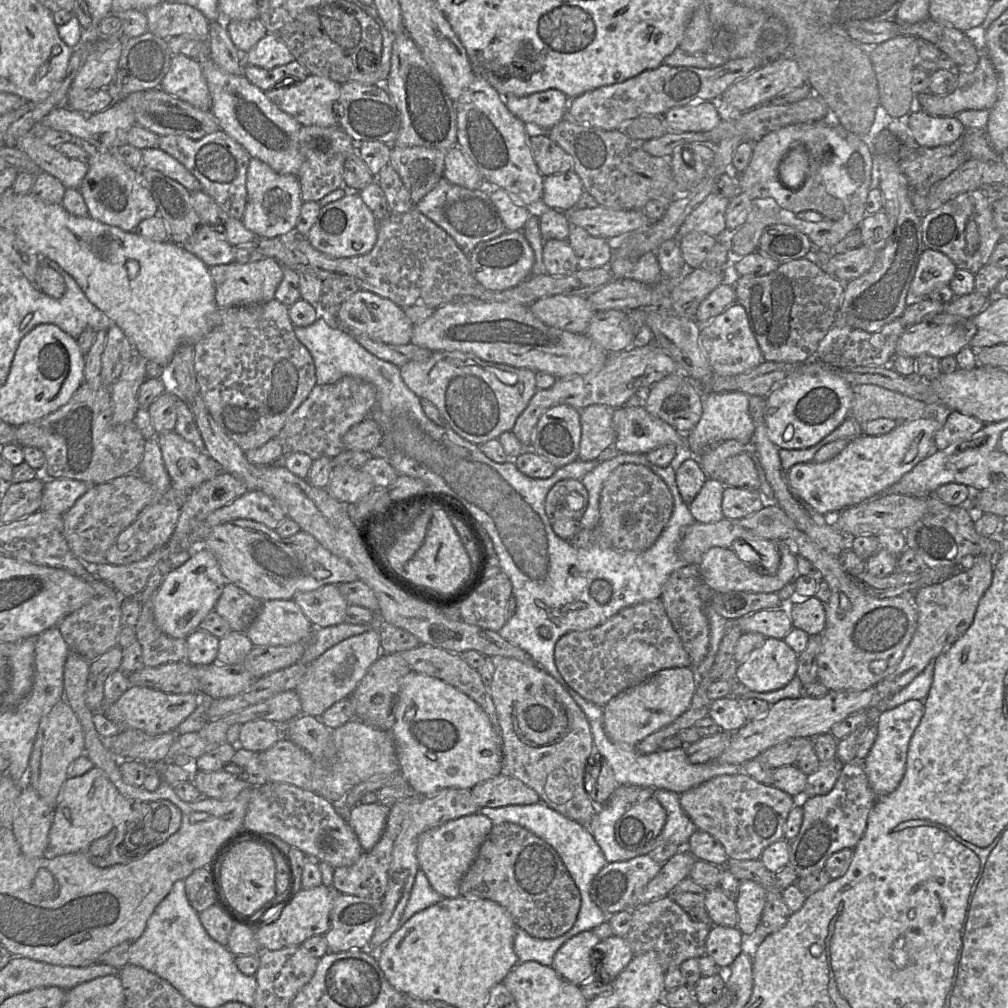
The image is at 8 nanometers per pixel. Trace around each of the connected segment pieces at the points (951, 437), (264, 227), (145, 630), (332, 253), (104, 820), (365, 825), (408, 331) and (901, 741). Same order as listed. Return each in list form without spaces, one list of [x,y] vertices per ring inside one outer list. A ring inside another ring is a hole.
[[[950,411],[943,418],[943,426],[934,435],[935,449],[942,451],[952,444],[983,441],[983,438],[974,439],[984,423],[980,420],[963,415],[957,411]]]
[[[250,158],[246,178],[247,202],[241,219],[257,237],[275,238],[295,231],[300,215],[301,190],[299,179],[292,174],[279,174],[257,158]]]
[[[169,557],[160,560],[149,575],[145,587],[136,596],[140,614],[133,627],[141,646],[144,667],[187,661],[186,639],[173,638],[163,633],[155,624],[153,599],[166,575],[172,570]]]
[[[359,193],[346,194],[319,211],[306,238],[318,251],[332,258],[349,258],[369,253],[378,237],[378,219],[366,206]]]
[[[94,767],[82,776],[67,778],[63,784],[58,803],[52,813],[48,851],[57,856],[71,853],[87,854],[95,840],[105,837],[111,830],[116,830],[115,839],[107,854],[104,857],[90,856],[90,862],[101,868],[127,864],[166,842],[179,830],[181,824],[182,813],[171,802],[159,800],[147,803],[125,798],[104,771]],[[134,826],[145,833],[142,845],[130,851],[124,847],[123,839],[127,830]]]
[[[341,802],[334,805],[357,835],[363,851],[370,851],[378,843],[384,832],[390,806],[379,802],[358,803],[349,810]]]
[[[359,290],[335,310],[335,320],[344,329],[390,345],[410,343],[414,324],[405,315],[404,309],[391,300],[372,292]]]
[[[908,700],[894,708],[877,710],[876,739],[862,766],[868,778],[869,785],[876,798],[893,792],[903,778],[906,765],[907,750],[910,739],[923,716],[924,706],[921,700]]]

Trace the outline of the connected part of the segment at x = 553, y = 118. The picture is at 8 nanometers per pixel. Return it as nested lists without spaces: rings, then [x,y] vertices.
[[[556,89],[523,97],[506,95],[503,99],[507,109],[529,128],[529,136],[545,133],[567,114],[567,96]]]

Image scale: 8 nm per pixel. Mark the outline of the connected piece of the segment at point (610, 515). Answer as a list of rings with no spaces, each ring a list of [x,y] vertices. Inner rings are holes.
[[[622,464],[609,474],[603,484],[597,526],[594,529],[581,528],[568,541],[575,548],[601,545],[616,550],[644,551],[661,534],[673,507],[673,496],[660,476],[641,464]]]

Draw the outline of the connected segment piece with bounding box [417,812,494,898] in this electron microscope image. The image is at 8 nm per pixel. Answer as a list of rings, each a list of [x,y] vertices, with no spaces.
[[[477,812],[449,820],[422,833],[418,839],[417,858],[420,869],[443,898],[460,896],[460,882],[478,855],[479,848],[493,827],[492,821]]]

